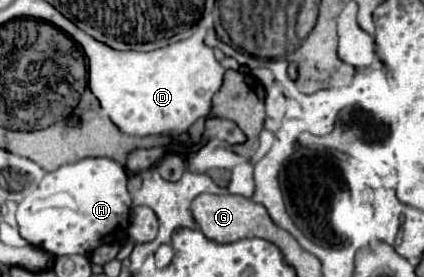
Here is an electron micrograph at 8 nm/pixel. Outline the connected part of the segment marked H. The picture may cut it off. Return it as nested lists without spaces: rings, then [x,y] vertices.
[[[83,158],[73,164],[65,164],[57,170],[45,172],[37,190],[33,190],[17,208],[17,226],[21,238],[31,246],[49,252],[51,256],[85,254],[89,256],[103,244],[107,234],[117,228],[127,228],[127,214],[131,214],[131,196],[127,190],[127,172],[111,158]]]

